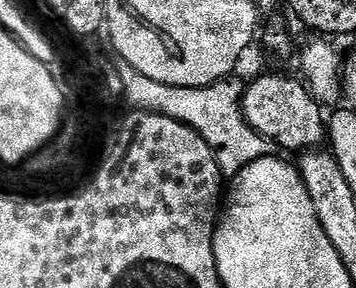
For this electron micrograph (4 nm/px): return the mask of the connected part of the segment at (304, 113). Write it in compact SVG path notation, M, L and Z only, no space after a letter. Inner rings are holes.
M266 73L250 86L247 84L242 95L242 114L246 122L260 135L273 141L279 150L317 149L328 137L328 121L324 113L322 117L323 106L309 88L301 80L298 81L281 77L278 73Z

